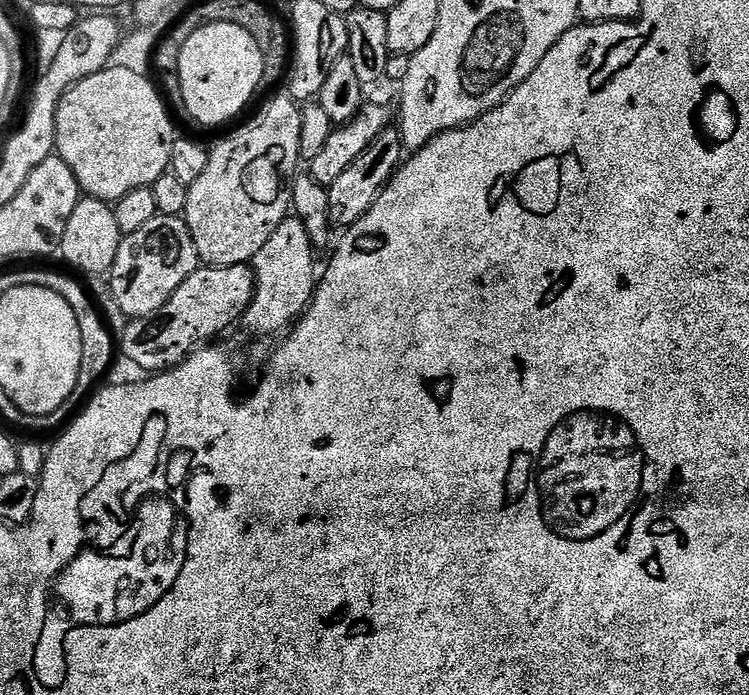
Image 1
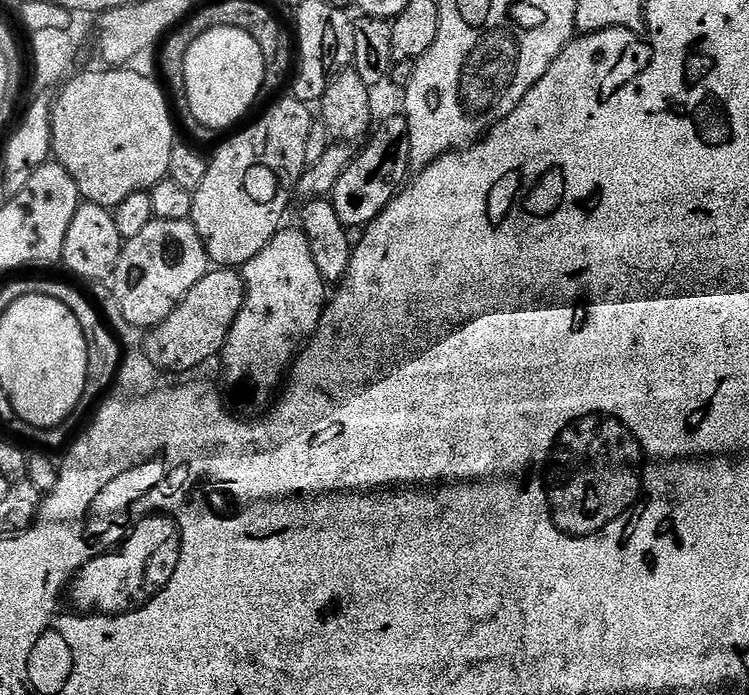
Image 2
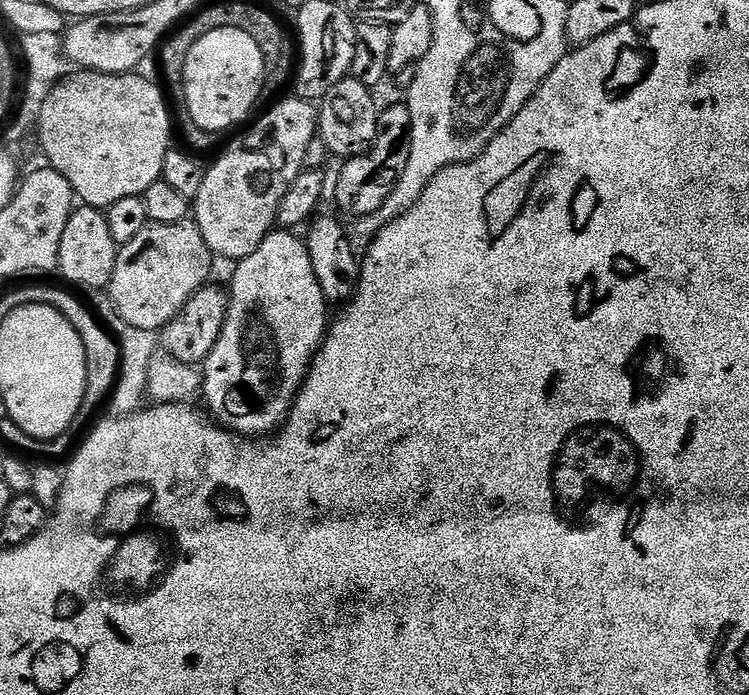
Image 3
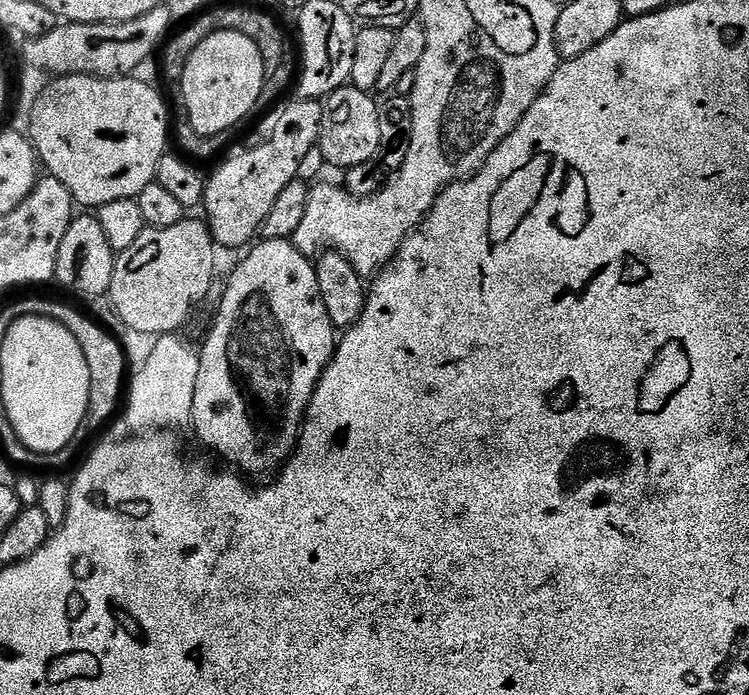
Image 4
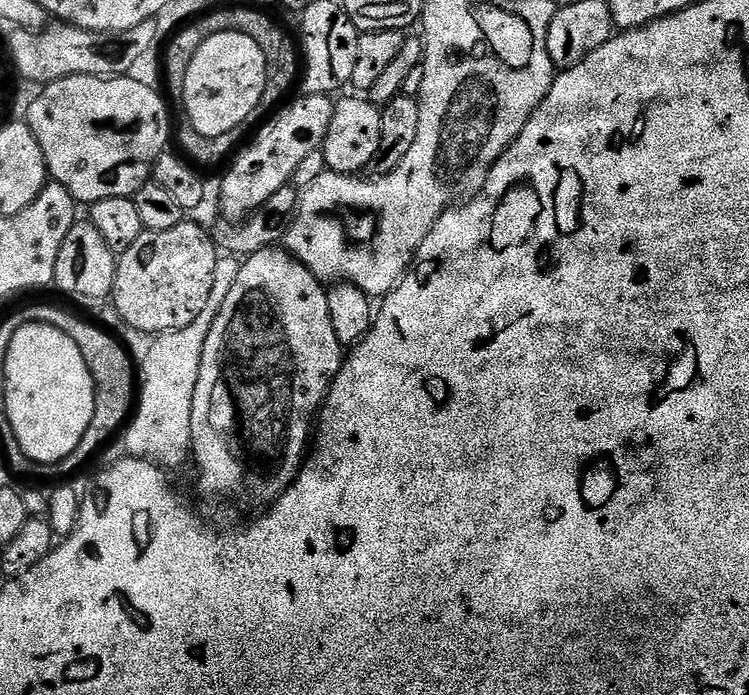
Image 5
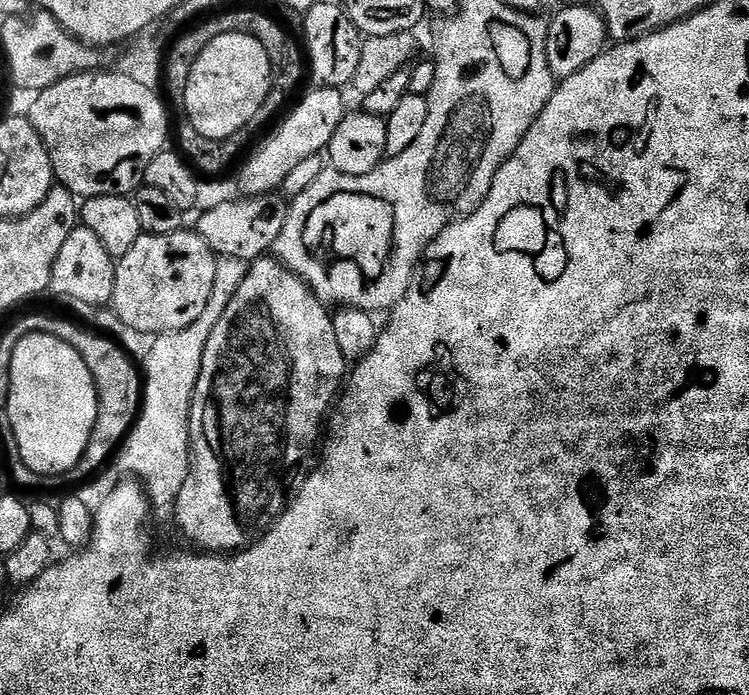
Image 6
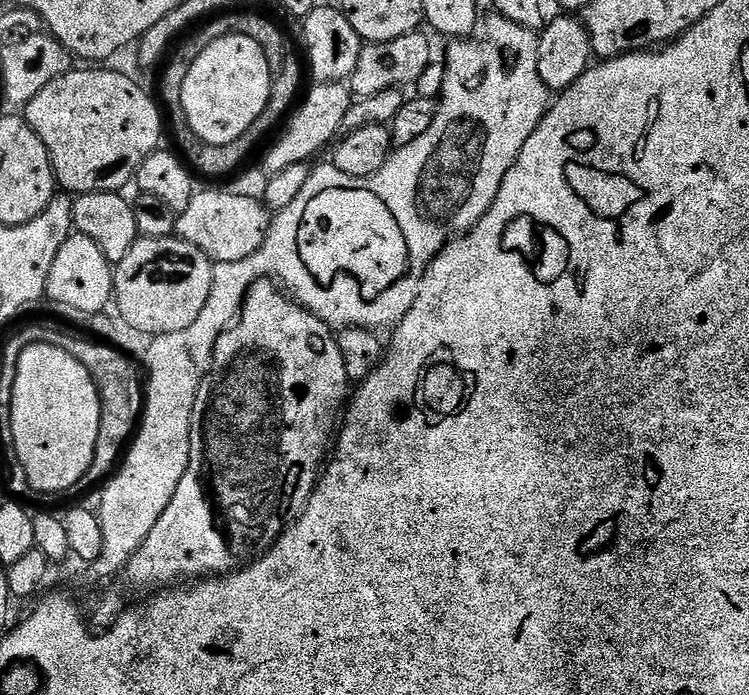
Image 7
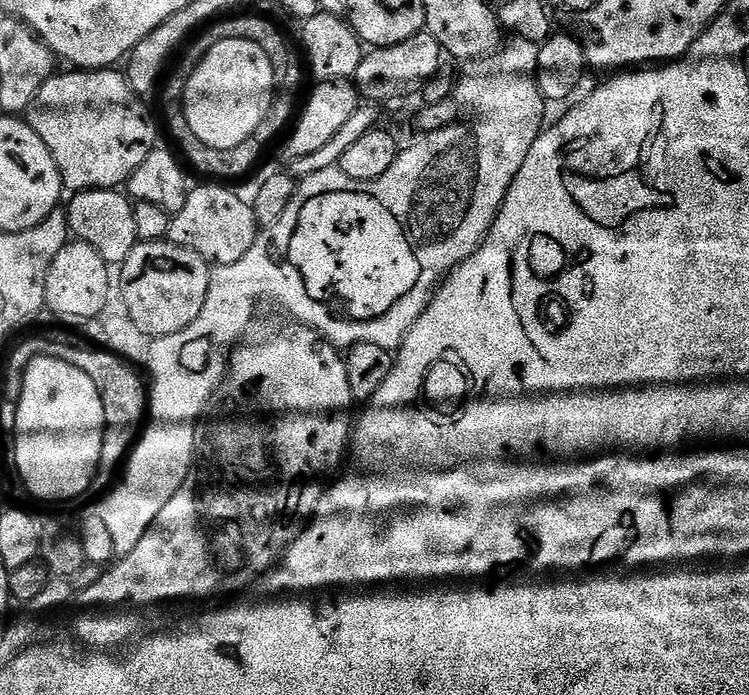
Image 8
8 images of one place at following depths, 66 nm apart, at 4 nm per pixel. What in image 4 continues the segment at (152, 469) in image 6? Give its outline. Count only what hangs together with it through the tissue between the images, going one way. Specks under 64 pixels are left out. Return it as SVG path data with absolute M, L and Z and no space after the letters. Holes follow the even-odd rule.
M167 334L159 337L146 366L135 371L126 392L126 407L123 409L124 424L132 434L148 434L153 430L176 430L179 424L187 425L192 419L194 386L198 382L200 353L180 337Z

